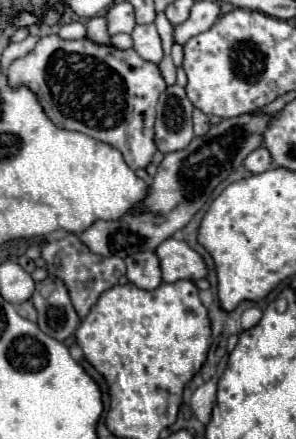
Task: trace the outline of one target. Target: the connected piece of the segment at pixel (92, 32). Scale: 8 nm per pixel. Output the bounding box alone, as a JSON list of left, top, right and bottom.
[87,16,111,44]

